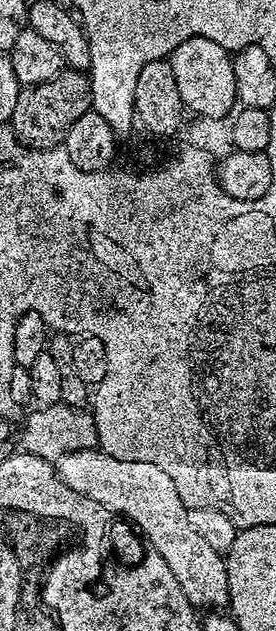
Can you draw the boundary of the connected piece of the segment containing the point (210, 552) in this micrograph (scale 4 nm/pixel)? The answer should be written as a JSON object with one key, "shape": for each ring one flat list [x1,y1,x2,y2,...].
{"shape":[[100,448,71,452,60,458,56,467,57,475,63,480,63,484,67,484,67,488,71,488,71,492,79,492,79,496,87,496,87,500,95,500,95,504,103,504,103,508,128,520,136,527,141,537,155,548,155,552,159,552,159,556,167,560,167,568,175,572,175,580,179,580,179,588,183,588,192,606,205,612,217,612,228,607,229,589,225,559,222,554,215,552,214,548,211,548,191,526,191,521,188,519,189,511,186,510,183,500,179,500,179,492,175,492,175,484,171,476,163,472,163,468,155,468,155,464,119,460]]}

